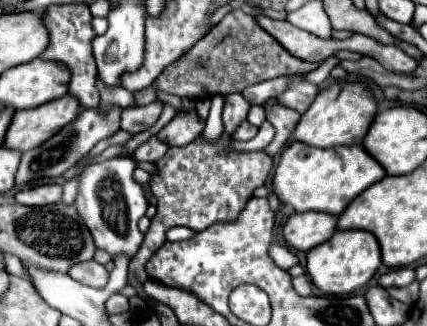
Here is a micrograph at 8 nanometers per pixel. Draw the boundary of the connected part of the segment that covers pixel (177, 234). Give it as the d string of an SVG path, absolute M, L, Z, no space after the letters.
M171 228L171 230L167 230L165 238L167 238L169 242L177 242L177 240L187 240L187 238L191 238L193 234L195 234L195 232L189 230L189 228Z

